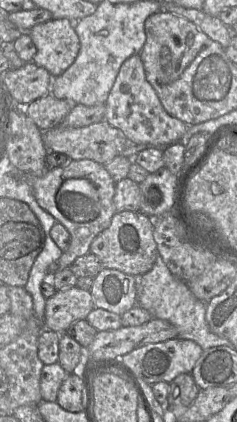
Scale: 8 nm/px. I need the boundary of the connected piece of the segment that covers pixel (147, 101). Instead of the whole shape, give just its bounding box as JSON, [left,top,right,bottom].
[104,54,189,148]

